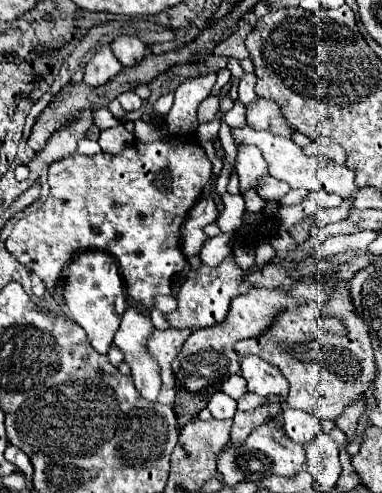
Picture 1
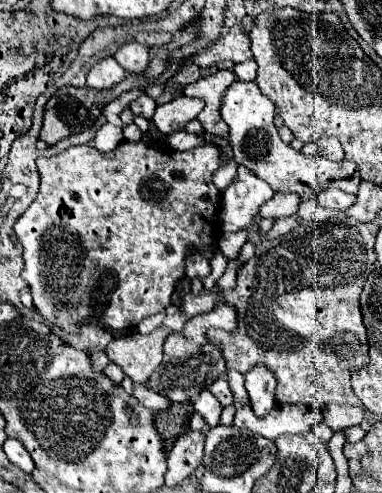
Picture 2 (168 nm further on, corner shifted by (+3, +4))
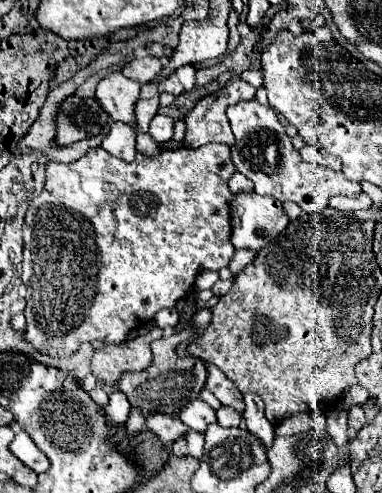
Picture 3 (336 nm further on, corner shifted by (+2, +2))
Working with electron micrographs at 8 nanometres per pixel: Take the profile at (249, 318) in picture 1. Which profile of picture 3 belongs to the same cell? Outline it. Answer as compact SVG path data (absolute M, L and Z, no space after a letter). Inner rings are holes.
M184 328L168 338L150 342L150 350L154 356L152 364L142 372L124 372L120 376L116 388L126 394L132 408L142 410L144 418L148 418L150 412L178 414L190 400L194 400L194 396L198 398L198 394L202 392L204 382L206 382L206 364L202 364L198 358L192 358L192 356L186 356L182 360L178 360L178 356L176 356L176 346L184 338L188 338L192 332L194 332L194 328Z

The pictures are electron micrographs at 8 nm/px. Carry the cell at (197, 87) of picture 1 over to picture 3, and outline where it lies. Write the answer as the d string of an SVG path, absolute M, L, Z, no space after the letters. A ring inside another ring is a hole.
M158 114L150 124L150 136L156 144L168 142L172 138L172 132L174 132L174 120L170 120L166 116Z

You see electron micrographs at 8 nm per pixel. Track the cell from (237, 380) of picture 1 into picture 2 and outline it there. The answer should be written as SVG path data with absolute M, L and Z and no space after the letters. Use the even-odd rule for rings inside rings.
M221 376L215 384L211 384L209 390L211 390L211 394L213 394L223 406L233 404L233 392L231 392L231 386L229 386L229 382L227 382L225 376Z

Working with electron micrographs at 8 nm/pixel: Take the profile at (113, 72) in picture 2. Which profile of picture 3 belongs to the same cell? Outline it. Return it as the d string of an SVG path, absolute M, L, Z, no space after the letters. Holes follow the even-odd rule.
M112 72L100 80L96 100L114 122L124 122L136 130L134 108L140 100L140 84L136 80L126 80L122 72Z

